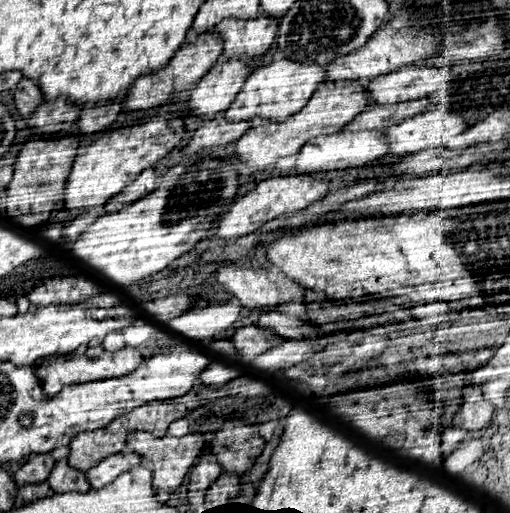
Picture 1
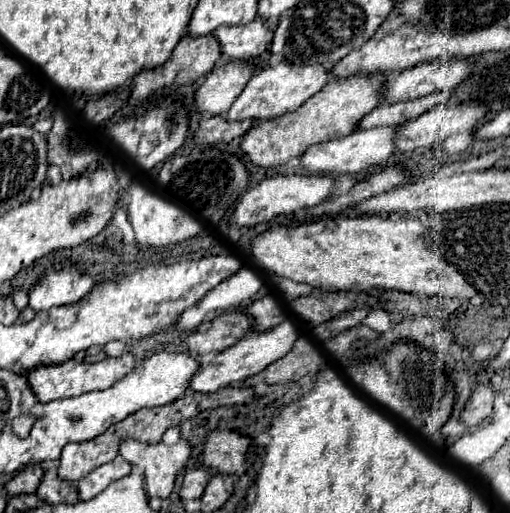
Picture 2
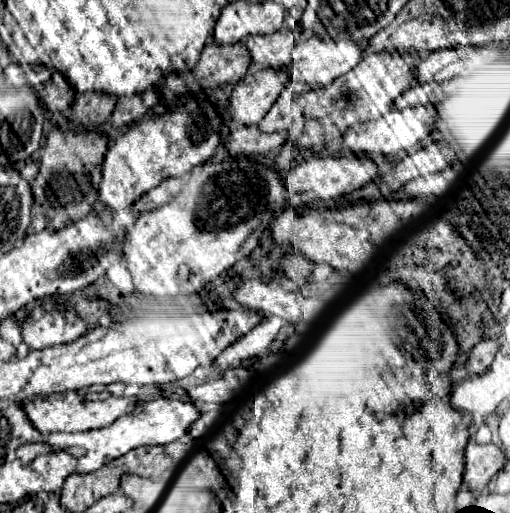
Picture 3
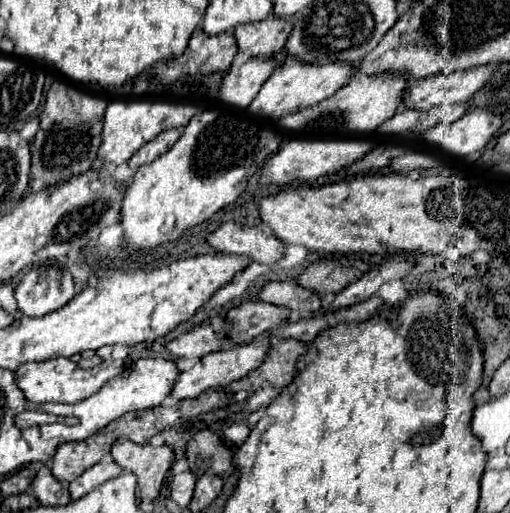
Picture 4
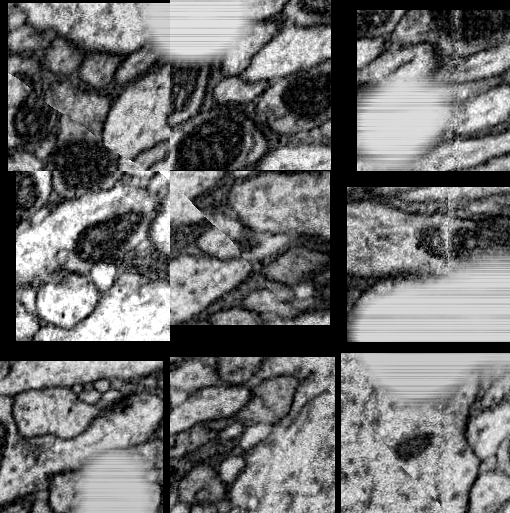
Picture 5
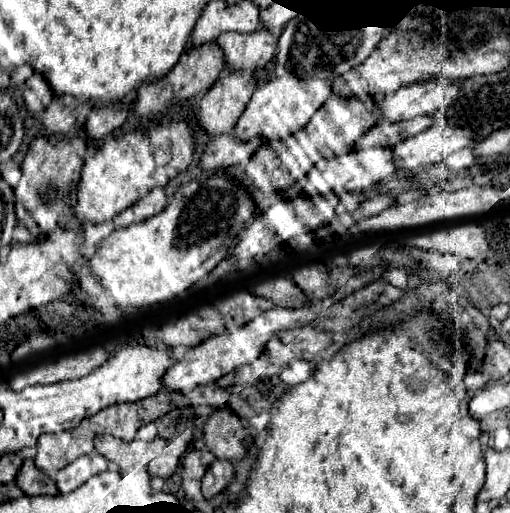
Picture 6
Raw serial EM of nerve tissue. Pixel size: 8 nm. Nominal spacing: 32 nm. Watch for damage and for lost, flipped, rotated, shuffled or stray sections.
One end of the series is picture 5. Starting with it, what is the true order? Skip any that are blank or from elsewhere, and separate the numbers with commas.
5, 4, 3, 2, 6, 1

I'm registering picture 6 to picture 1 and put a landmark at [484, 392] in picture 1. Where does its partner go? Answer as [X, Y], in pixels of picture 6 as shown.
[503, 344]

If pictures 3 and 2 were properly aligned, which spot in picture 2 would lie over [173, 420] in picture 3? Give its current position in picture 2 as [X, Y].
[168, 376]

